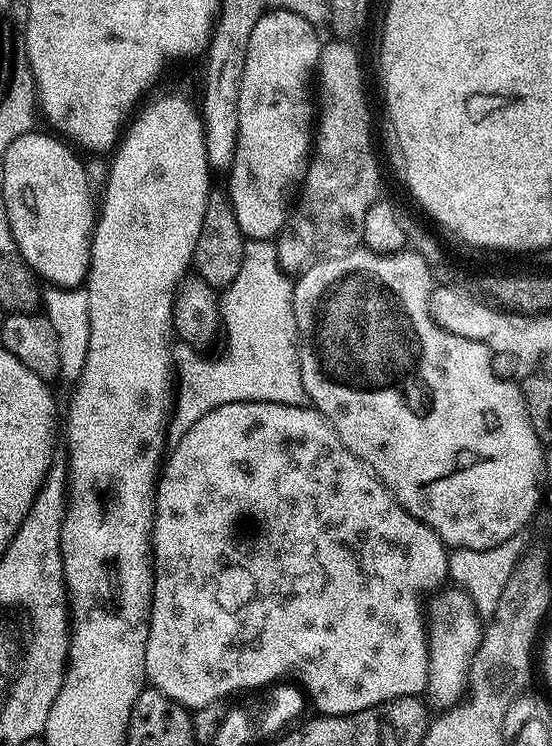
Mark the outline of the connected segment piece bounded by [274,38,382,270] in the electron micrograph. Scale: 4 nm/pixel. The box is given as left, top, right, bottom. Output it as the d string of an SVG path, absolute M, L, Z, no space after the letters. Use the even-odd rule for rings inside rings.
M336 38L333 39L333 44L325 43L320 50L320 61L316 67L318 73L318 84L320 80L320 96L318 92L318 119L314 124L314 151L311 153L308 162L308 171L304 174L302 181L302 189L304 193L301 194L300 209L297 212L293 211L290 216L290 227L275 241L275 247L278 250L278 258L280 264L286 270L291 269L291 264L296 267L296 270L303 270L308 267L309 264L322 260L330 256L343 256L345 252L351 252L354 248L361 247L364 235L362 234L362 222L366 222L366 210L370 210L370 206L381 195L380 182L382 182L382 176L378 172L378 168L372 163L372 154L369 152L368 147L368 115L364 108L364 96L361 95L362 80L366 77L366 68L362 63L362 59L359 53L352 48L351 43L343 42Z

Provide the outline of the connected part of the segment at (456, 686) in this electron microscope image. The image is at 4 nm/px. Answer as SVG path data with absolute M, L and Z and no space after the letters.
M457 594L458 596L448 596L445 598L444 601L440 604L440 625L437 626L436 632L435 628L434 631L431 633L430 641L429 641L429 650L428 650L428 686L427 691L429 693L433 692L434 695L437 696L438 699L441 700L441 705L444 706L451 706L457 701L461 699L465 695L466 689L468 688L468 671L470 670L470 662L474 658L474 654L478 650L478 646L480 645L480 638L482 635L482 624L479 620L479 617L476 615L475 610L473 608L472 603L470 600L462 594Z

